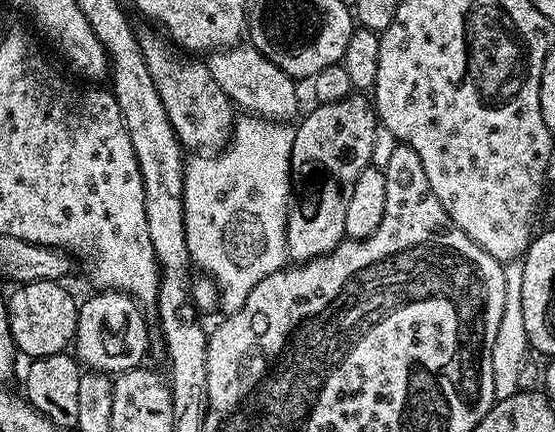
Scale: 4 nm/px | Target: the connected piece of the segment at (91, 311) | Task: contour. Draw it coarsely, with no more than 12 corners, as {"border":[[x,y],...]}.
{"border":[[101,289],[77,309],[82,368],[110,377],[142,366],[142,304]]}

